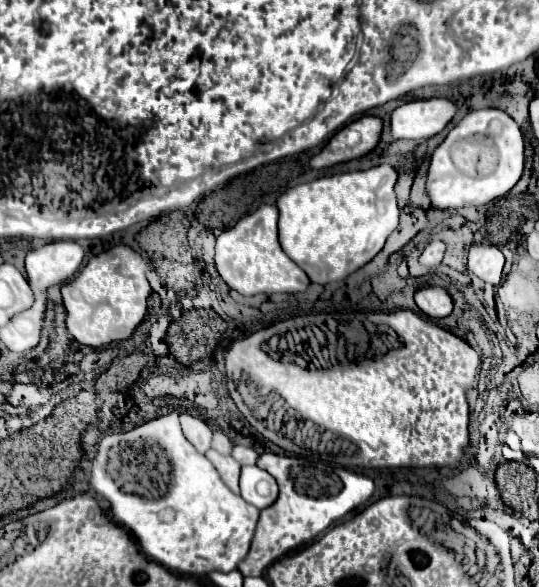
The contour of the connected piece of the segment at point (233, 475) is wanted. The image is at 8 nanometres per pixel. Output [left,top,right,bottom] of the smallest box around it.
[205,450,241,494]

